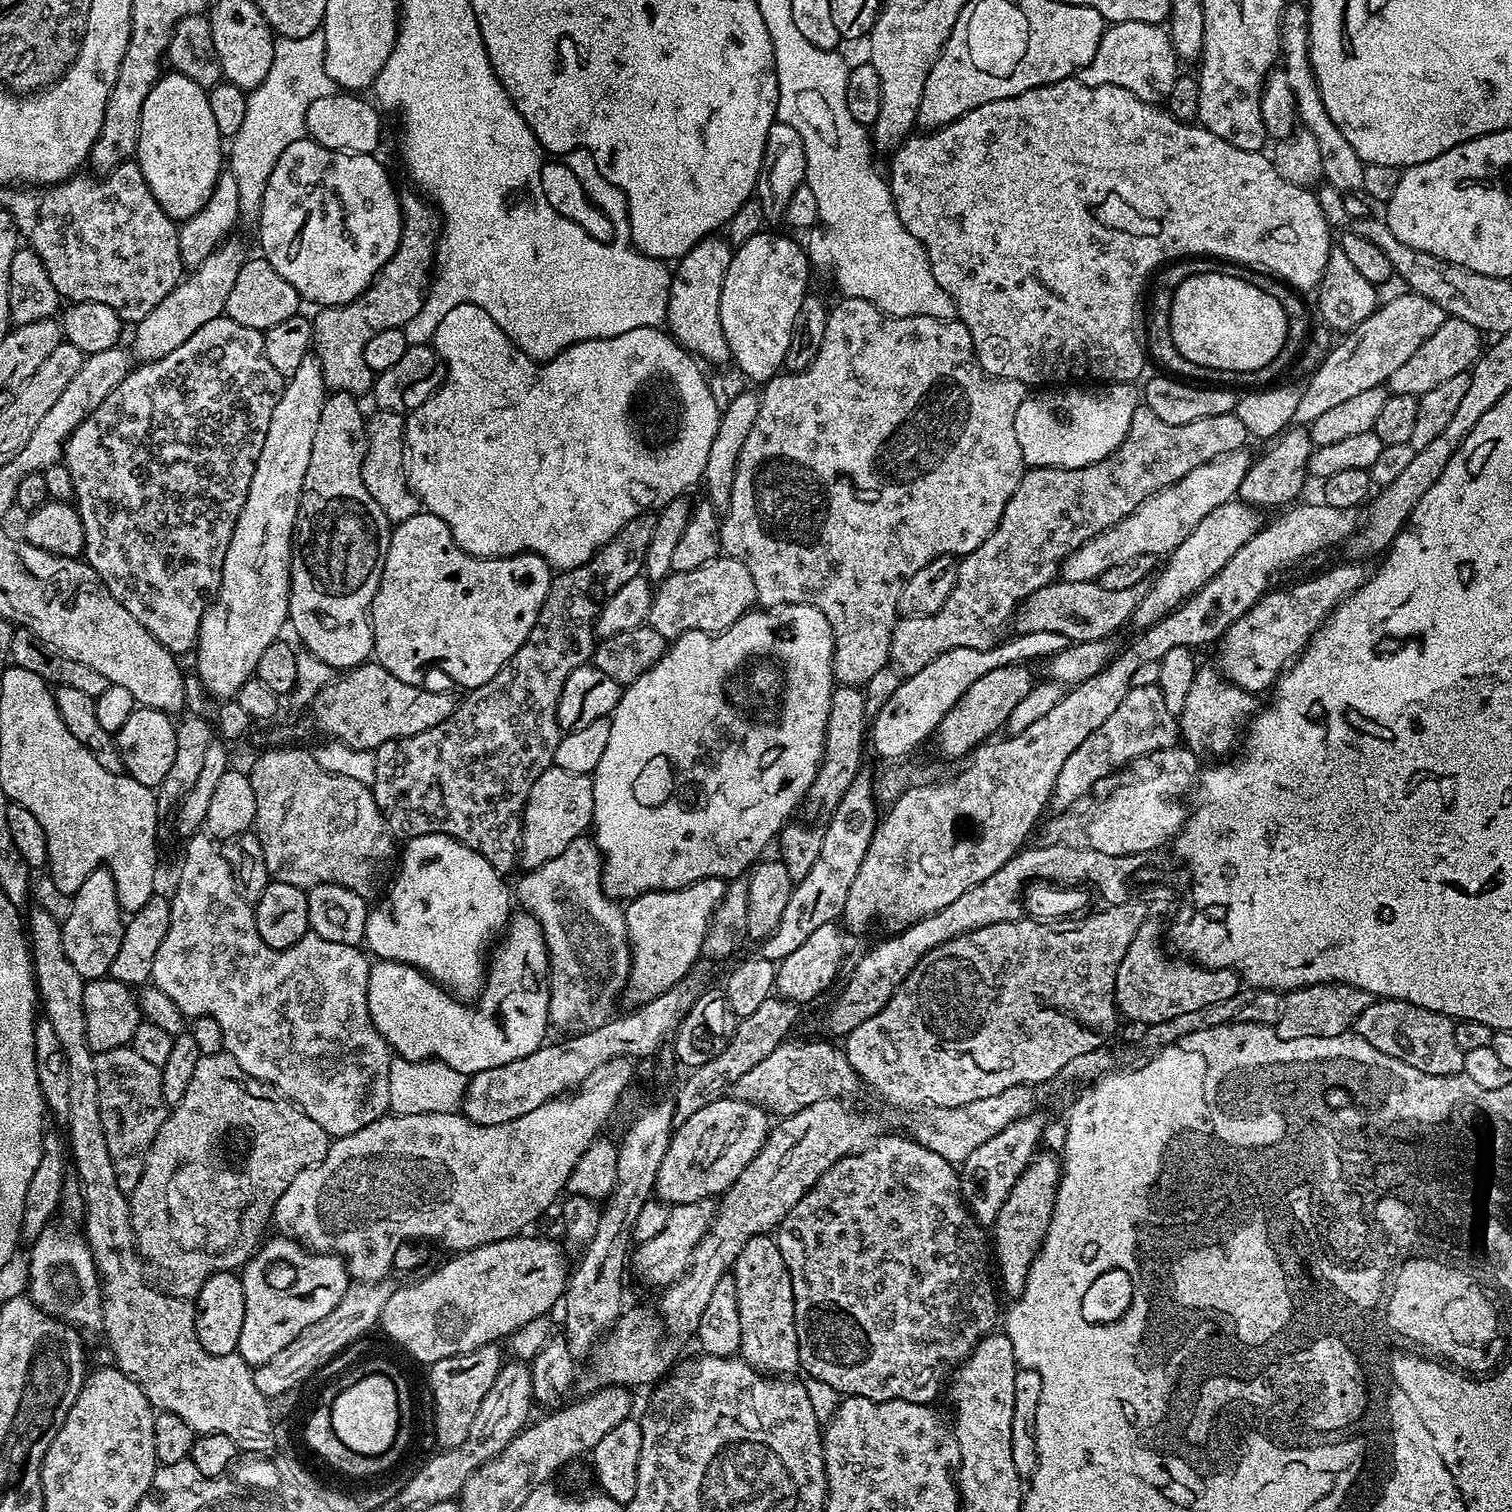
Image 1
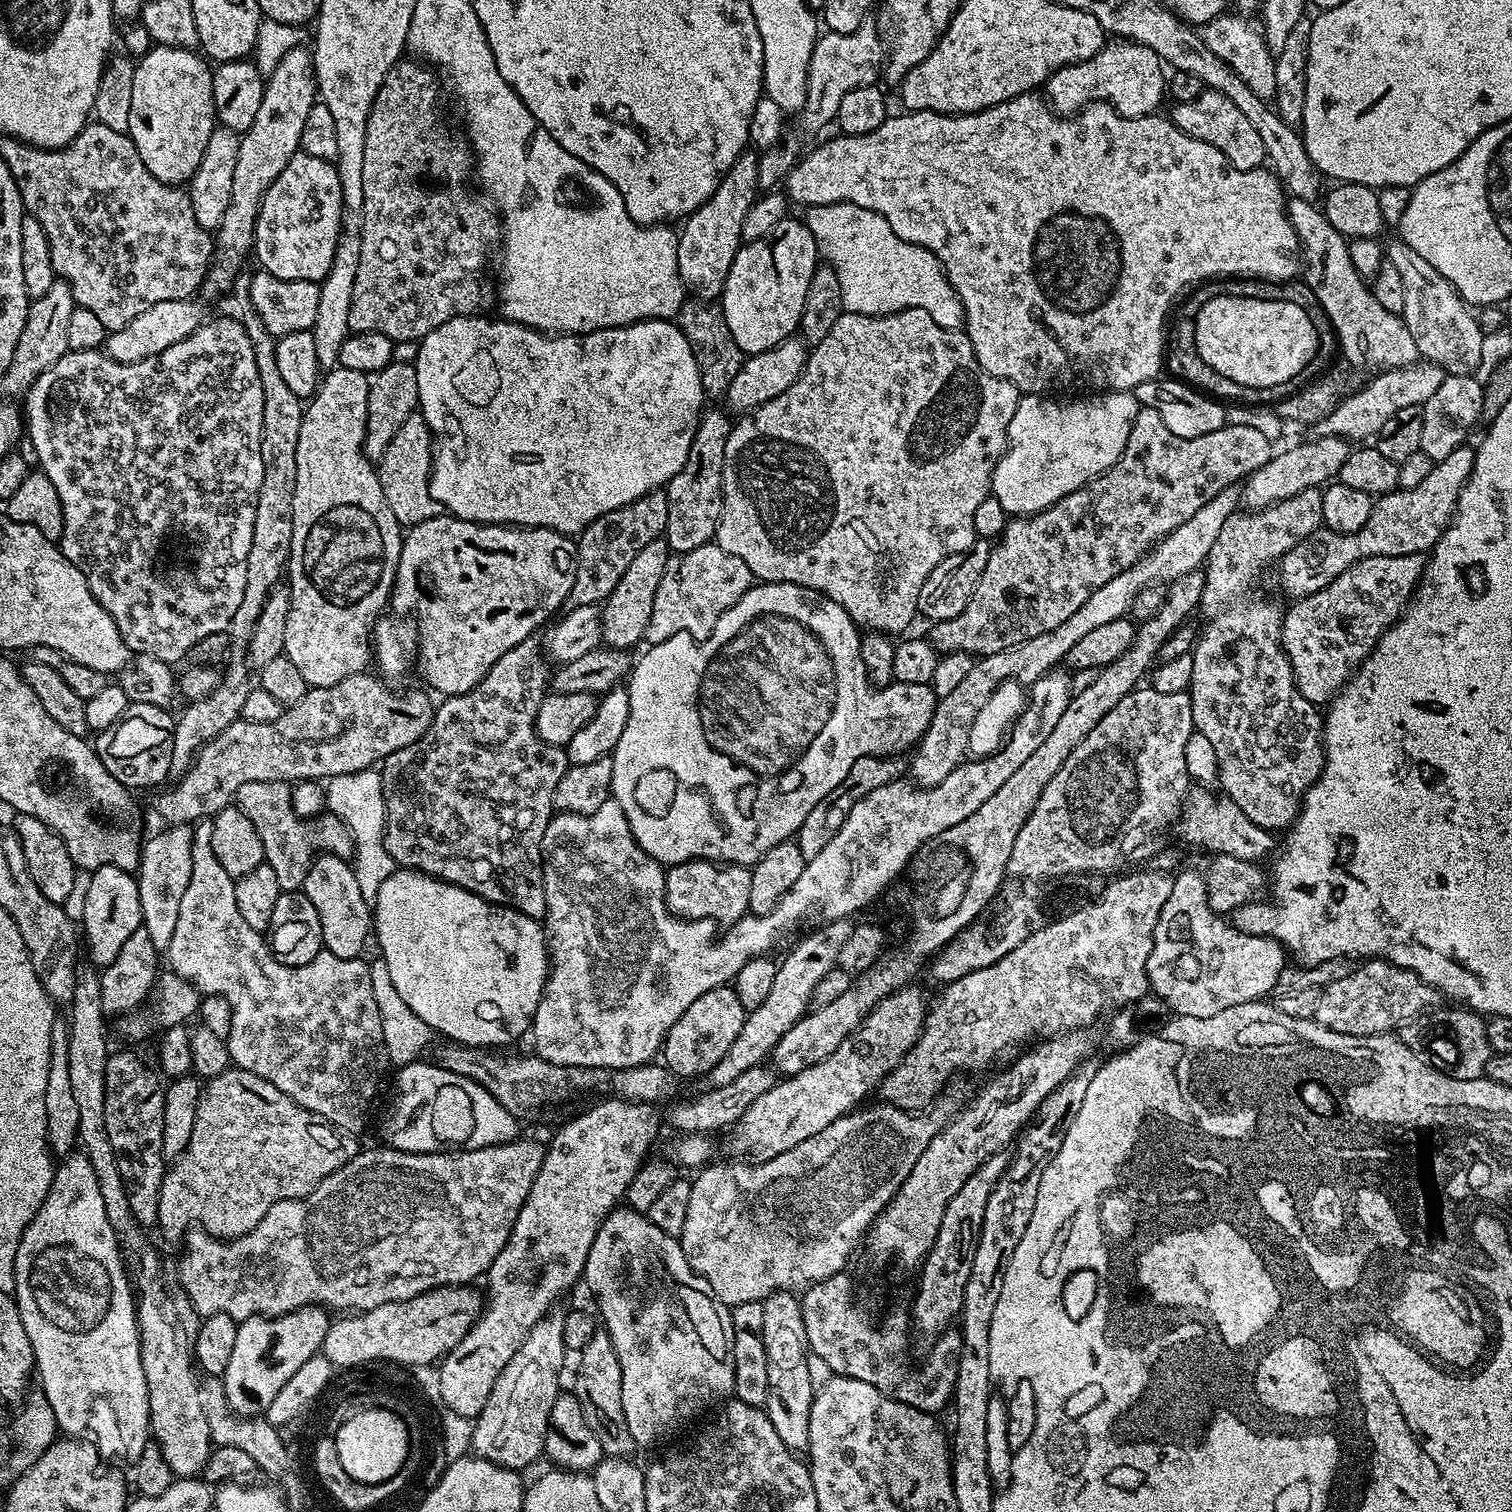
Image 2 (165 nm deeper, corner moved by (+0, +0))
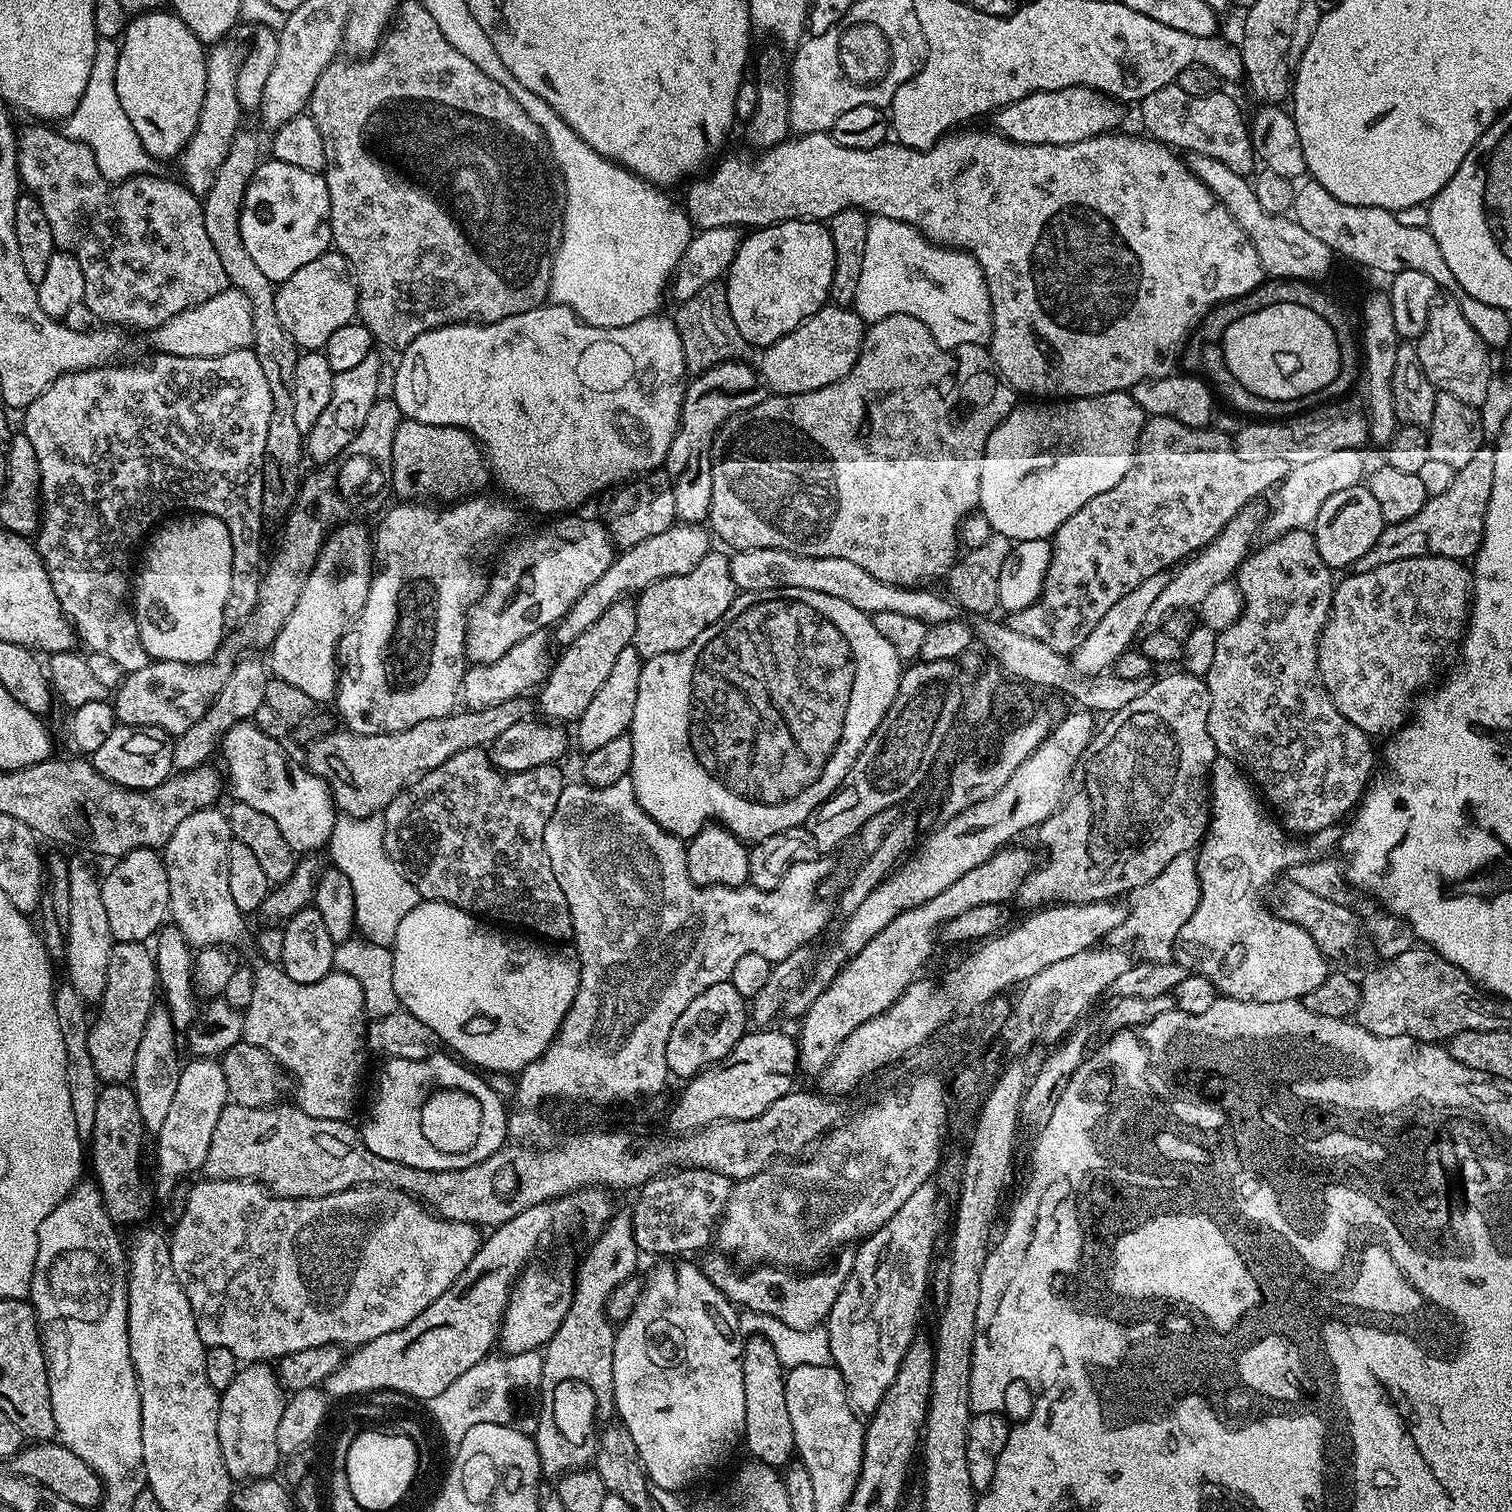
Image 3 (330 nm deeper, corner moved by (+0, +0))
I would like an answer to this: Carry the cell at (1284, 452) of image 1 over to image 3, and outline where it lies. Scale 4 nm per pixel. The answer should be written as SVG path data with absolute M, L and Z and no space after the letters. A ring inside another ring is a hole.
M1307 528L1268 543L1272 544L1248 555L1236 570L1234 583L1244 596L1244 610L1234 626L1216 637L1214 663L1206 677L1212 707L1208 725L1217 753L1244 769L1285 829L1311 838L1317 832L1337 827L1339 820L1359 805L1373 779L1372 763L1378 756L1372 753L1373 741L1368 733L1358 730L1334 706L1322 682L1318 654L1320 635L1332 613L1333 569L1322 562L1315 535Z

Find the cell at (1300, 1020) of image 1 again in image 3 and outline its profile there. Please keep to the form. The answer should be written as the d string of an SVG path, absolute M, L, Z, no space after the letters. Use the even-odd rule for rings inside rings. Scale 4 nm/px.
M1415 946L1393 960L1383 961L1380 966L1366 973L1364 980L1359 981L1360 1005L1354 1013L1355 1023L1361 1024L1370 1034L1382 1038L1413 1036L1415 1040L1425 1042L1447 1042L1464 1030L1494 1030L1498 1027L1497 1001L1458 966L1446 962L1446 958L1439 956L1433 948Z

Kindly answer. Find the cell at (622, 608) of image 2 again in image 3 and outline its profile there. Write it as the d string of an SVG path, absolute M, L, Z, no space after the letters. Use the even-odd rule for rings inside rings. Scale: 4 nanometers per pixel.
M625 598L614 602L604 611L602 618L594 622L594 626L587 628L574 642L570 642L561 652L560 657L555 657L550 671L539 689L538 708L545 712L543 715L552 722L575 722L590 706L594 694L598 694L602 682L606 682L607 675L614 667L614 661L622 650L632 647L634 630L636 629L636 605L631 599Z

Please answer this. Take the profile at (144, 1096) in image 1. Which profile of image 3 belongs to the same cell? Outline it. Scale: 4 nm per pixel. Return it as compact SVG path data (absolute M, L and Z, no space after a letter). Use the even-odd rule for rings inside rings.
M128 1084L101 1087L90 1137L90 1168L96 1171L94 1183L100 1188L104 1208L117 1226L132 1224L144 1216L140 1205L140 1155L144 1152L144 1139L142 1114L138 1114L138 1102L131 1087Z

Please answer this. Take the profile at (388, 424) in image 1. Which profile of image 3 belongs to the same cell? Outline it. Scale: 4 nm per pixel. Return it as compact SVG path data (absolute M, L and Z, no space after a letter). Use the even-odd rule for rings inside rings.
M407 418L401 419L398 430L394 434L390 485L391 491L396 491L401 501L424 502L431 498L436 502L456 502L473 495L477 490L487 489L484 488L487 484L490 484L490 469L484 450L468 431L449 424L427 424Z

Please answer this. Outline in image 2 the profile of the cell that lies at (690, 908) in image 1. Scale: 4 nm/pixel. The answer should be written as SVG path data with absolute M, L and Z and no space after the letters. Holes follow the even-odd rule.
M691 860L690 862L682 862L681 864L673 864L667 869L664 877L664 901L668 904L668 911L675 916L682 916L685 920L710 920L720 926L729 924L737 924L741 918L749 915L748 907L750 906L750 874L751 867L742 864L717 864L714 860Z

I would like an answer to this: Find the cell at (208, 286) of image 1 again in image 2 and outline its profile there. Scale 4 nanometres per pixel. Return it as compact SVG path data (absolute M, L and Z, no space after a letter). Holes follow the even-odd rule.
M301 46L290 50L274 66L272 72L267 73L264 81L264 93L262 94L262 107L254 117L250 130L246 130L240 137L238 146L238 162L234 165L234 183L230 189L230 206L226 206L226 214L222 214L222 222L214 230L214 247L212 250L212 262L208 266L208 275L204 278L202 292L208 296L219 297L232 290L232 284L237 276L241 275L244 264L244 255L253 251L256 242L256 219L262 206L262 198L266 190L286 170L286 162L294 158L294 154L300 151L300 139L302 138L302 126L306 126L306 114L310 114L313 104L317 103L316 77L312 70L312 54L307 47Z

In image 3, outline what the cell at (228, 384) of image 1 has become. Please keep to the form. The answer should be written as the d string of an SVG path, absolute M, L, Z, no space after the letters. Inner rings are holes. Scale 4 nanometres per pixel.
M251 347L230 350L226 354L218 354L208 358L165 356L163 354L156 354L153 357L149 364L113 362L101 364L99 368L81 368L79 372L67 372L66 375L58 377L46 390L42 390L42 394L38 394L34 398L34 402L30 402L22 412L22 416L24 416L22 435L30 438L30 443L34 446L34 454L38 458L38 470L40 471L42 515L40 517L40 531L34 537L36 550L44 559L45 566L48 567L50 582L54 586L54 594L58 598L64 615L71 620L79 643L85 644L90 651L105 656L108 662L120 666L124 674L134 670L142 670L142 666L146 666L150 662L150 654L142 646L136 617L130 607L130 573L134 568L132 551L135 550L136 543L140 539L141 543L149 529L165 514L176 509L195 510L209 512L211 516L217 516L222 518L222 522L226 522L232 543L232 573L230 574L230 594L226 598L224 610L225 629L239 629L251 617L258 602L258 590L262 575L260 523L265 523L266 520L262 510L262 498L266 483L266 471L264 472L264 468L266 469L266 430L270 430L270 414L272 413L270 385L266 383L266 374L262 374L262 366L258 366L258 358Z

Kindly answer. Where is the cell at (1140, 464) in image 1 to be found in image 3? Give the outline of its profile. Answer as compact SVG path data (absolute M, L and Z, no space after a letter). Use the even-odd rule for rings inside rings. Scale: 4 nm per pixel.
M1148 416L1140 431L1132 469L1126 474L1126 478L1122 478L1122 482L1118 482L1118 486L1110 486L1110 490L1106 490L1106 494L1098 494L1098 498L1090 498L1090 502L1086 502L1086 506L1082 506L1082 510L1074 510L1074 514L1070 514L1070 518L1066 518L1066 522L1062 522L1062 526L1058 526L1058 530L1050 538L1052 557L1050 566L1046 570L1044 590L1033 604L1011 613L1010 625L1017 632L1044 642L1058 654L1068 656L1075 652L1078 646L1082 646L1082 642L1086 642L1086 636L1090 634L1090 630L1094 626L1098 626L1098 622L1102 622L1102 618L1109 612L1110 606L1114 606L1114 602L1119 602L1125 594L1130 594L1130 590L1142 586L1142 582L1146 582L1146 578L1154 578L1154 574L1159 572L1168 572L1171 564L1179 565L1185 558L1191 557L1200 549L1205 548L1207 544L1211 544L1212 539L1224 529L1226 522L1230 522L1230 518L1234 518L1234 514L1238 514L1238 510L1259 501L1263 492L1271 493L1285 480L1291 468L1290 462L1279 458L1269 458L1263 462L1246 462L1239 456L1233 437L1227 432L1216 432L1212 426L1191 428L1174 418Z

